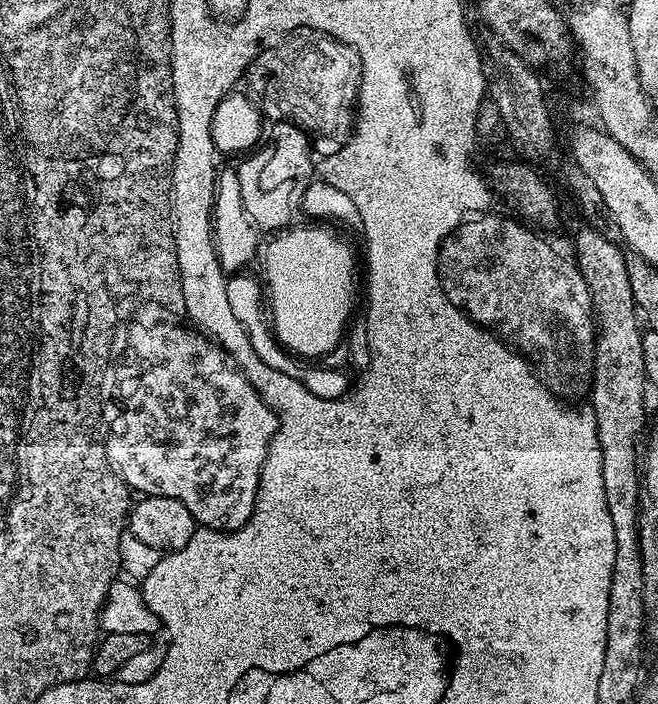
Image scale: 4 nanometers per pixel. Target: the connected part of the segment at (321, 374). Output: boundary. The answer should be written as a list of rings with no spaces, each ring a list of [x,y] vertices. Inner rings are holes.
[[[236,274],[227,279],[226,298],[229,299],[230,310],[242,322],[248,342],[256,346],[258,360],[265,362],[266,366],[270,366],[271,369],[278,370],[279,373],[287,374],[296,381],[302,382],[309,395],[323,400],[343,399],[349,391],[347,378],[334,370],[300,366],[298,364],[300,362],[285,351],[274,337],[264,305],[264,290],[261,283],[258,284],[254,279],[244,275],[246,274]]]

